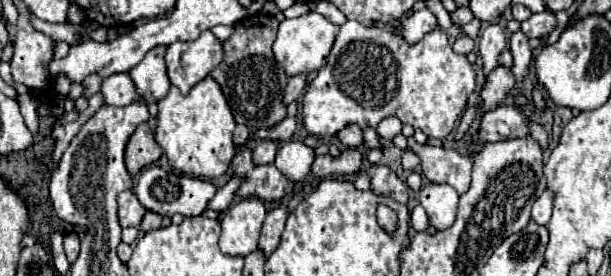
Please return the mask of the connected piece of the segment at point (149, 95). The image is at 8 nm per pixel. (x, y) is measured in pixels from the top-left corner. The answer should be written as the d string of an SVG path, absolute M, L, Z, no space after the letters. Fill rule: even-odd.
M154 47L150 49L144 59L130 69L130 77L136 83L138 95L142 101L158 101L168 93L170 89L170 79L166 73L166 61L164 61L166 47Z

